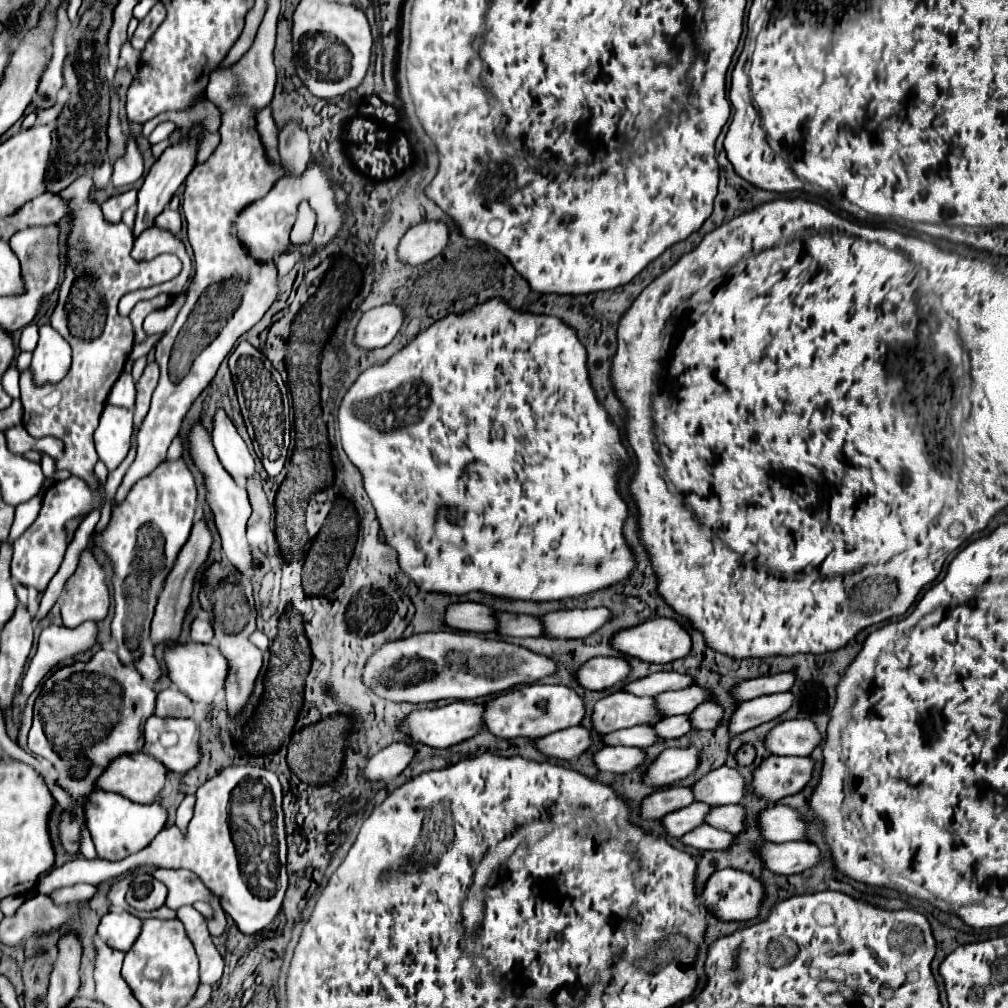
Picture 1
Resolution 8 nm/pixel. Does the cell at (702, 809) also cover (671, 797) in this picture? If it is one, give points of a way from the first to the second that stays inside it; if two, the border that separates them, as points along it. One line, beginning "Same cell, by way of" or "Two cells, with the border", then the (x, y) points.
Two cells, with the border (659, 819), (662, 818), (662, 816), (669, 815), (670, 812), (679, 811), (680, 808), (685, 808), (686, 806), (693, 804), (695, 801)

